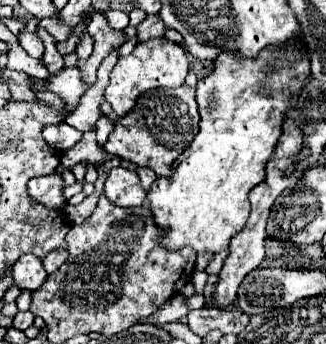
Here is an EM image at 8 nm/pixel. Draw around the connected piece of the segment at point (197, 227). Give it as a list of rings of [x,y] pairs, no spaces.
[[[289,42],[285,46],[269,46],[257,58],[239,58],[235,54],[219,54],[215,70],[211,76],[199,80],[197,84],[197,104],[199,104],[199,134],[189,144],[189,148],[173,162],[173,176],[157,178],[149,192],[149,208],[161,234],[157,236],[159,246],[167,250],[179,250],[191,246],[197,254],[211,252],[217,254],[229,248],[231,238],[243,230],[247,222],[247,196],[253,186],[263,182],[267,158],[273,156],[273,148],[281,136],[281,122],[289,100],[301,90],[305,78],[309,76],[309,56],[301,42]]]

